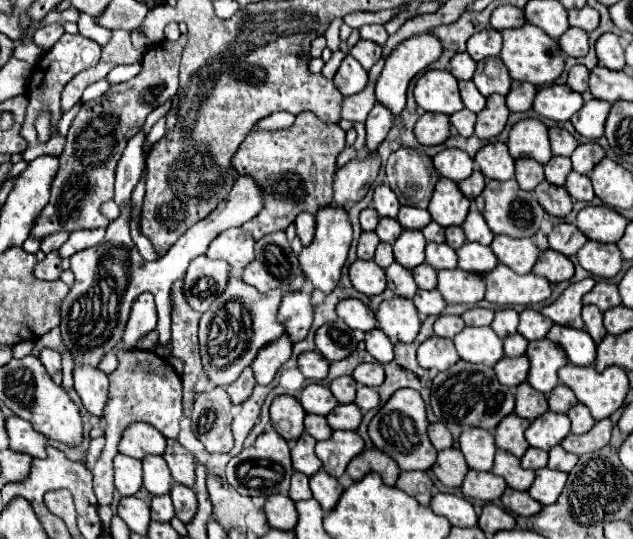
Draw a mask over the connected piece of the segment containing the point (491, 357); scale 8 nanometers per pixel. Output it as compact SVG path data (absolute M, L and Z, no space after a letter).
M490 326L464 328L452 340L462 360L494 366L500 358L504 358L504 342L496 336L496 332Z

